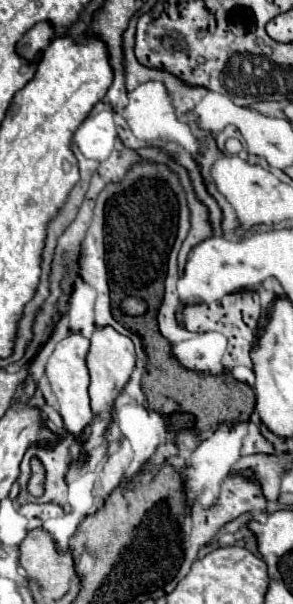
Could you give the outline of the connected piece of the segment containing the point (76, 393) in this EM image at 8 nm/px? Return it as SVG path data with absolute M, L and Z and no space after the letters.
M69 331L67 337L55 345L55 351L51 353L51 357L47 361L47 369L45 369L47 379L57 397L59 413L65 421L65 429L77 437L85 435L85 427L93 419L93 411L91 411L89 395L87 395L87 387L89 387L89 373L87 373L87 365L85 365L87 349L89 349L89 339L77 331Z

